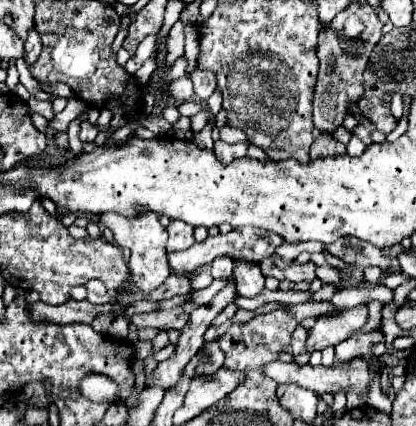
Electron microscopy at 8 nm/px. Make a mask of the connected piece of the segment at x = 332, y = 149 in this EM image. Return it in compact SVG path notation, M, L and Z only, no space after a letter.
M322 134L310 148L310 158L334 158L346 152L346 146L338 140L334 140L330 134Z

